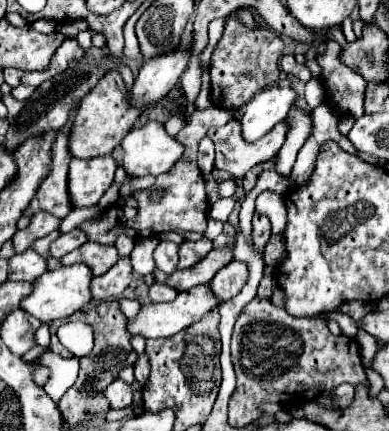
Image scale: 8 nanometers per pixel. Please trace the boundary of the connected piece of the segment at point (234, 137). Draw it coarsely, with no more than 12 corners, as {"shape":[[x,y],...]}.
{"shape":[[281,121],[247,143],[241,123],[211,127],[215,167],[243,179],[251,167],[277,155],[289,131]]}

